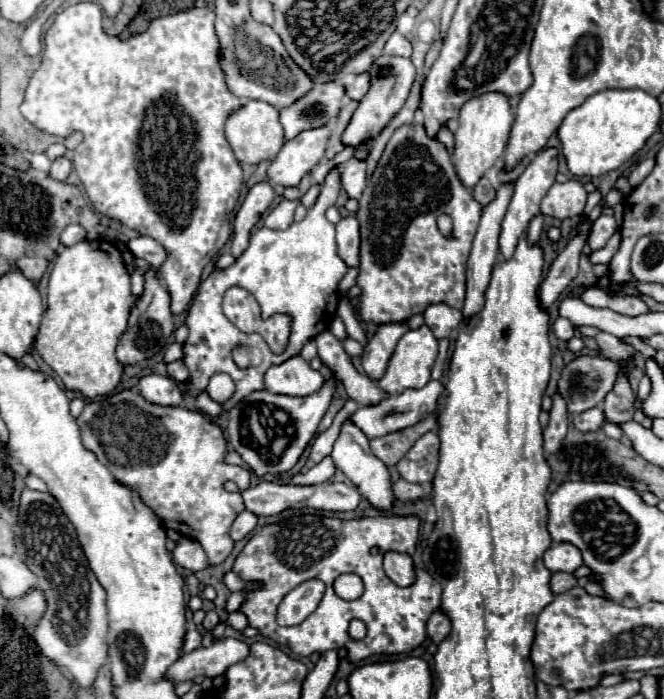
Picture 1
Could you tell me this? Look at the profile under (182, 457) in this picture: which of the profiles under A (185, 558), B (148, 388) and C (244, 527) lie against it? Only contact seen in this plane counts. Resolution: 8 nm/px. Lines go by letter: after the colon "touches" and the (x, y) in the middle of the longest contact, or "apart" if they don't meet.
A: touches (200, 545)
B: touches (155, 403)
C: touches (232, 524)

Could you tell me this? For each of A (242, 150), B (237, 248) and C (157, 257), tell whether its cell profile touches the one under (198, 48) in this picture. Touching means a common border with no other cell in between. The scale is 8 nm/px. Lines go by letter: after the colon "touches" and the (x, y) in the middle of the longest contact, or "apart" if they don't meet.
A: touches (228, 140)
B: touches (232, 218)
C: touches (158, 243)

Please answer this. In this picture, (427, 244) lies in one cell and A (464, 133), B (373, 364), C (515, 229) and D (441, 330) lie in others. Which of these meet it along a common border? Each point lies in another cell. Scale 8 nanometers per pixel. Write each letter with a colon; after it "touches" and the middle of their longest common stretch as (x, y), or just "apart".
A: touches (457, 175)
B: touches (390, 322)
C: apart
D: touches (444, 303)

